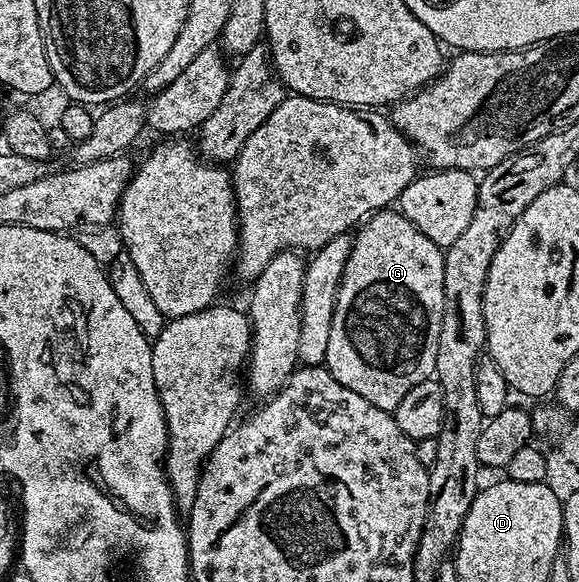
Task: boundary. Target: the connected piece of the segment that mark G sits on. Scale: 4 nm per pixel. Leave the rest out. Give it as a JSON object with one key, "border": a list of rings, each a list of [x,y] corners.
{"border":[[[394,208],[371,214],[361,223],[353,239],[352,252],[348,264],[344,264],[344,276],[336,296],[336,312],[332,316],[332,333],[324,365],[344,388],[352,388],[356,396],[364,396],[364,400],[376,404],[376,408],[393,412],[416,384],[434,378],[436,344],[444,320],[446,255],[443,247],[432,244],[412,220]]]}

